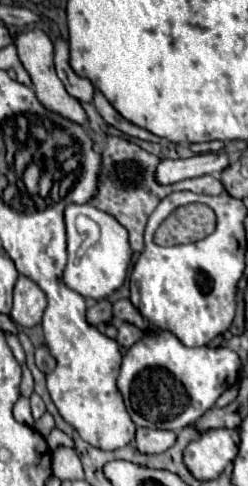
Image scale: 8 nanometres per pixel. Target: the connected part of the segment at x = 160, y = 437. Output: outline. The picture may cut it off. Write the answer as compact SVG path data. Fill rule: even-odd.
M139 427L135 433L135 447L143 455L157 455L167 451L175 443L175 433Z

